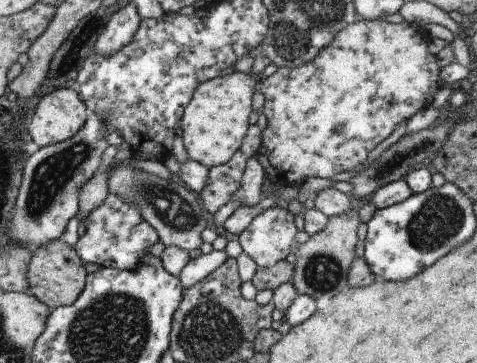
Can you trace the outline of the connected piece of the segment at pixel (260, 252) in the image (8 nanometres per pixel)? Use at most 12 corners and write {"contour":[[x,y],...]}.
{"contour":[[274,205],[237,239],[242,250],[272,267],[296,251],[299,228]]}

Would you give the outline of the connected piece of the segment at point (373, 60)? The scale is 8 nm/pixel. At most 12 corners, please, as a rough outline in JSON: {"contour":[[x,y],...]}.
{"contour":[[416,23],[262,76],[277,184],[361,165],[443,84]]}

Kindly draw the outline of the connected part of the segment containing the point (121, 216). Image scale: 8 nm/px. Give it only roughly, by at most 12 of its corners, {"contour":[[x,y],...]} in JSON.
{"contour":[[110,194],[75,247],[84,262],[133,270],[161,241]]}

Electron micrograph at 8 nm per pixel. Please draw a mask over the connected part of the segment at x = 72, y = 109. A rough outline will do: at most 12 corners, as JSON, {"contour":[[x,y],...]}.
{"contour":[[76,86],[44,91],[28,134],[40,148],[73,138],[91,110]]}

